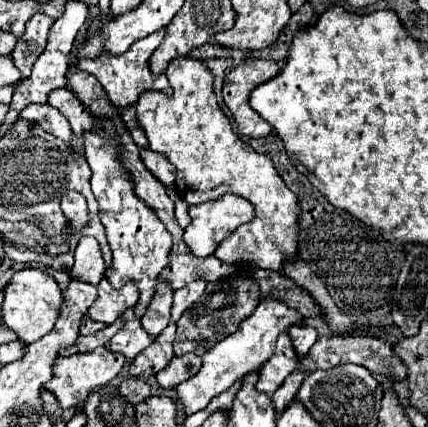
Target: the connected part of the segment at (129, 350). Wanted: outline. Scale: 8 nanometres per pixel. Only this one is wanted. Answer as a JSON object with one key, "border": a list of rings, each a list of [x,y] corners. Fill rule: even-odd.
{"border":[[[133,310],[125,312],[125,314],[123,314],[123,320],[125,320],[125,324],[123,324],[121,330],[111,338],[111,342],[109,342],[107,348],[109,348],[111,352],[123,354],[127,360],[133,360],[139,352],[143,352],[143,350],[153,342],[153,338],[143,330],[141,320],[135,318]]]}

